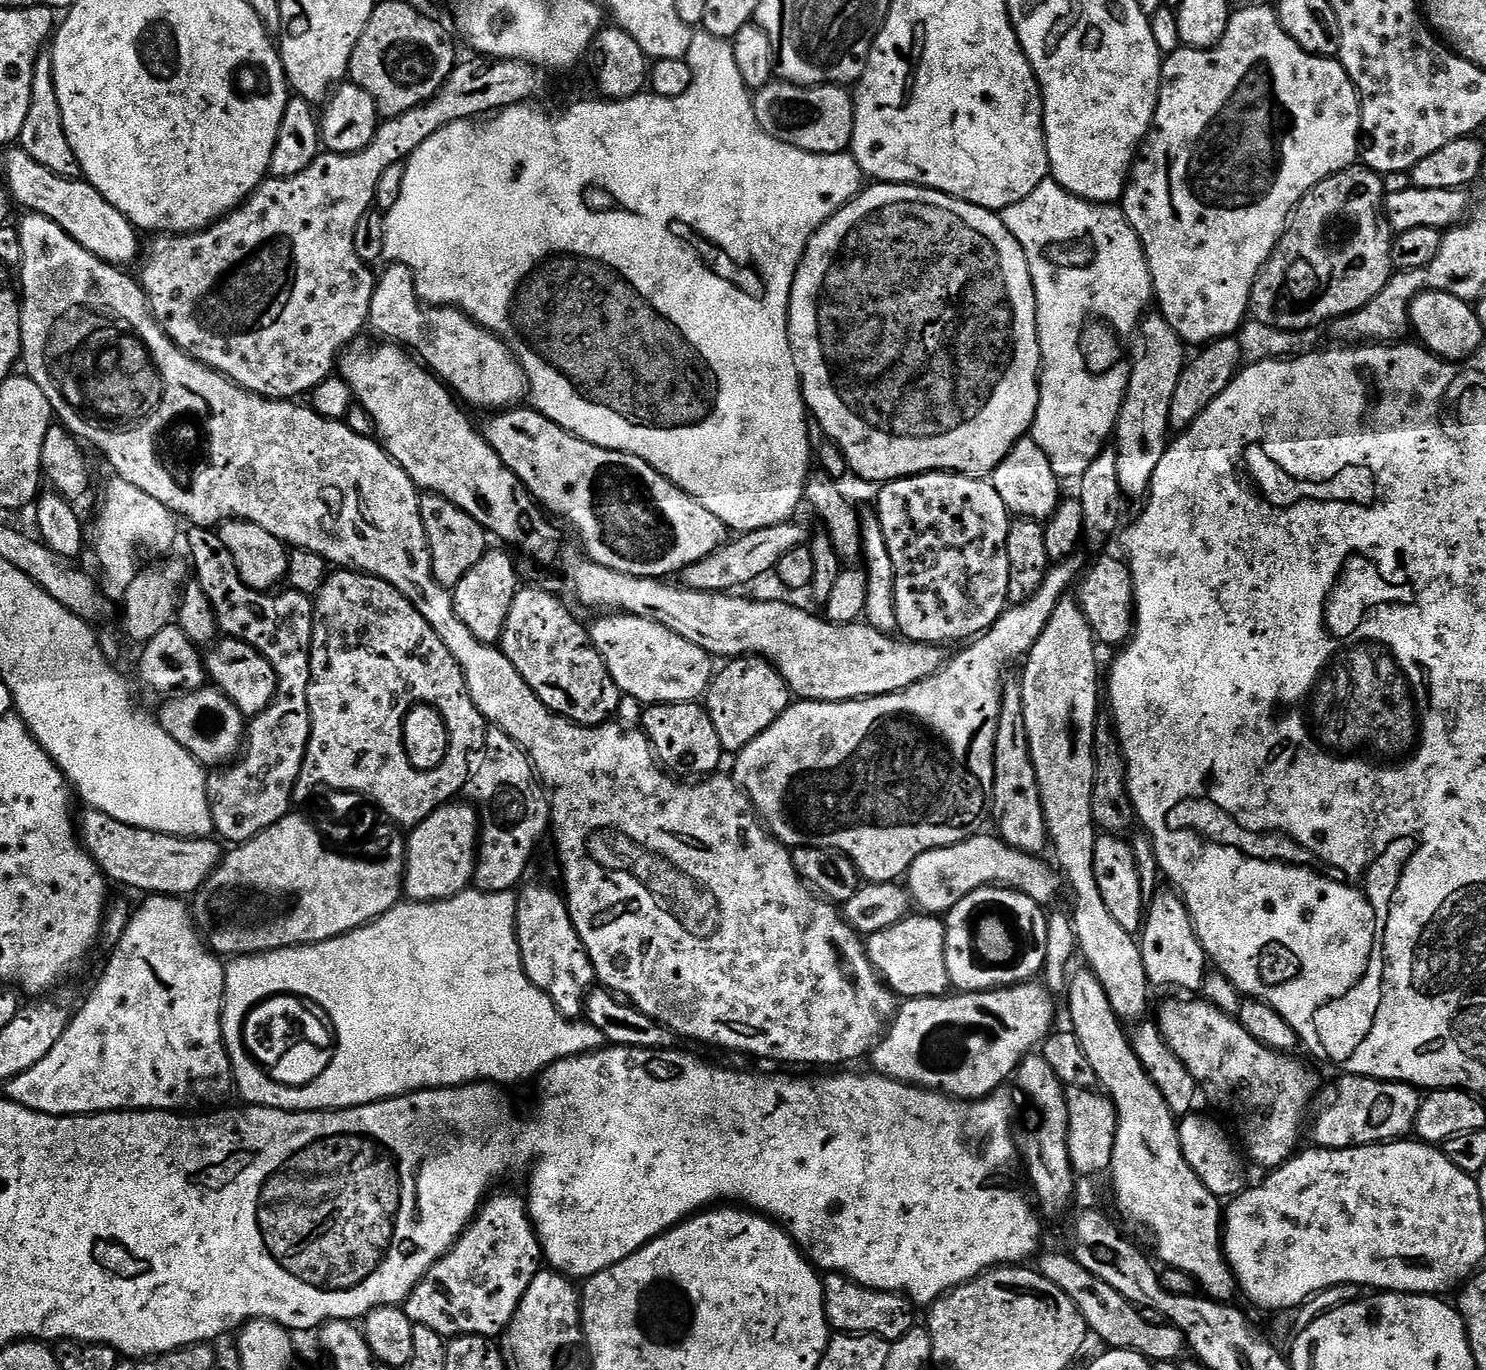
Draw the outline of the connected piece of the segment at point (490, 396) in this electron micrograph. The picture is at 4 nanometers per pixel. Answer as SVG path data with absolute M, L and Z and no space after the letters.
M389 263L387 267L384 273L379 273L368 315L370 328L380 338L400 346L416 344L415 355L465 405L473 404L476 408L492 408L491 410L511 410L521 403L520 395L529 395L526 374L503 340L468 319L455 306L425 304L416 293L412 273L404 265Z

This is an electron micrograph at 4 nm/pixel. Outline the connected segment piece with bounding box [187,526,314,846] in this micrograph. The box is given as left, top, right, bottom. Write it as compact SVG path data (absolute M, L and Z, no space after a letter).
M192 526L187 529L188 532L188 552L192 555L192 564L196 567L195 579L202 586L204 597L210 602L210 606L216 611L216 622L219 625L219 631L225 637L235 638L237 640L245 640L250 646L254 646L263 654L270 662L270 666L276 671L277 686L276 699L273 700L272 705L266 710L262 710L262 714L251 717L250 723L246 728L246 743L242 748L242 755L235 762L221 767L219 770L213 771L208 777L208 815L212 818L212 827L215 835L221 841L229 840L229 845L239 846L245 844L246 841L252 840L258 834L262 834L270 826L274 826L280 821L283 816L289 815L293 811L294 801L292 799L292 791L298 782L298 774L302 770L302 762L306 754L306 746L310 738L310 710L308 709L308 687L310 686L310 678L312 671L310 670L310 662L312 661L312 610L314 607L314 600L311 595L297 592L293 590L269 590L266 592L259 592L250 586L246 586L246 582L242 582L242 578L238 574L238 570L234 566L234 558L230 558L230 550L226 550L226 546L222 546L222 538L213 531L212 528L202 528L199 526Z

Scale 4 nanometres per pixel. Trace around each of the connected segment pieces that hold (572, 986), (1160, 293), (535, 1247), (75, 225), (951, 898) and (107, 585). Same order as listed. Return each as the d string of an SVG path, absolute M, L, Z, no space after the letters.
M527 884L519 889L516 897L516 937L522 954L524 973L530 978L530 982L534 982L534 986L538 986L538 990L548 995L550 1002L554 1002L554 1006L563 1016L583 1017L584 1000L597 983L596 971L586 954L586 946L582 946L582 938L578 938L578 930L568 913L567 899L557 889L556 893L548 884Z
M1252 4L1249 8L1240 8L1231 13L1228 18L1226 32L1222 34L1222 38L1213 48L1185 48L1183 46L1176 49L1175 52L1169 52L1163 57L1160 65L1160 93L1158 94L1158 102L1156 103L1156 113L1152 119L1152 129L1148 131L1144 138L1143 144L1140 145L1140 151L1135 160L1132 162L1132 170L1128 173L1128 183L1124 185L1124 194L1122 197L1122 207L1124 209L1124 217L1130 222L1130 226L1138 234L1138 238L1144 247L1144 257L1148 263L1148 269L1152 275L1152 286L1154 289L1154 304L1159 315L1170 324L1174 330L1174 334L1178 334L1185 345L1207 346L1214 340L1223 340L1232 338L1237 335L1242 324L1250 312L1252 302L1252 287L1258 278L1260 269L1264 267L1264 263L1272 256L1272 251L1276 248L1276 243L1280 241L1280 237L1284 235L1285 228L1288 227L1288 221L1293 211L1300 204L1300 200L1314 186L1318 186L1318 182L1322 182L1326 177L1338 174L1342 170L1353 167L1357 163L1360 155L1360 96L1356 93L1356 87L1352 84L1352 80L1346 74L1346 70L1341 66L1339 59L1329 58L1327 56L1312 56L1306 50L1302 50L1302 46L1298 46L1298 42L1294 42L1294 38L1290 38L1290 34L1286 34L1286 30L1280 24L1278 12L1275 7L1267 8L1264 4Z
M492 1196L481 1203L473 1221L465 1228L459 1240L452 1245L437 1264L420 1279L418 1286L408 1295L402 1307L404 1313L412 1319L413 1324L430 1326L430 1330L438 1330L445 1338L457 1336L503 1337L508 1331L508 1323L514 1318L530 1282L542 1268L540 1240L532 1227L532 1219L528 1216L528 1205L525 1197Z
M12 146L7 149L4 156L4 179L3 183L7 187L9 197L15 203L20 203L24 210L29 213L45 216L54 221L74 242L78 242L90 254L94 254L99 260L105 260L107 264L117 266L128 266L124 264L135 265L142 252L142 240L138 235L138 229L135 228L128 219L94 186L89 184L83 178L69 178L59 176L57 172L46 166L38 166L30 154L23 152L18 146Z
M984 835L971 836L954 846L926 850L926 854L914 858L906 873L906 889L911 903L920 907L917 909L921 913L930 916L947 914L955 904L962 902L962 898L966 898L966 894L989 886L1012 888L1034 898L1034 902L1042 906L1055 902L1060 888L1062 892L1062 876L1051 863L1048 865L1044 858L1011 848L999 835Z
M112 478L104 492L100 525L90 532L91 547L92 544L96 547L96 560L104 571L102 591L108 601L123 601L126 590L130 590L130 582L134 582L138 571L136 551L139 548L153 548L156 552L166 551L176 540L176 523L176 513L162 506L158 498L150 498L146 490L138 490L138 486L130 486L130 482Z

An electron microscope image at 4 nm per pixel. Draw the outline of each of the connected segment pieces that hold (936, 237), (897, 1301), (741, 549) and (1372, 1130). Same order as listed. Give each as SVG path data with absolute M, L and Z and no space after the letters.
M883 182L873 183L865 187L860 195L848 203L844 208L836 211L829 220L825 222L813 236L808 239L808 245L804 256L794 278L794 286L788 303L788 337L790 338L790 350L794 354L794 366L798 366L800 385L804 391L804 403L808 406L811 419L820 423L820 428L825 432L824 436L840 448L845 456L849 469L855 471L864 480L876 480L875 482L887 482L897 480L903 476L916 476L919 472L934 472L943 470L945 472L958 472L962 476L979 476L981 478L991 477L993 470L1002 463L1006 454L1020 440L1025 439L1031 433L1032 423L1038 410L1040 401L1040 370L1042 361L1040 359L1040 343L1038 342L1038 330L1036 329L1036 295L1030 278L1030 266L1026 262L1026 254L1022 246L1006 230L1003 219L997 213L988 208L979 208L965 200L955 200L953 196L947 196L941 192L935 192L933 188L920 188L916 184L885 184Z
M829 1272L823 1277L824 1309L828 1327L836 1334L863 1334L880 1336L886 1341L902 1338L917 1323L914 1305L907 1296L898 1292L879 1292L876 1288L867 1288L841 1272Z
M795 519L782 522L778 526L766 526L762 530L754 530L753 532L741 532L735 538L729 539L720 545L718 550L714 550L706 558L702 558L698 562L694 562L690 566L686 566L682 573L682 584L685 588L693 588L694 590L702 590L703 592L727 592L740 590L743 584L752 584L759 576L764 576L775 569L778 561L786 554L790 554L790 550L795 548L803 548L809 543L809 529L804 529L802 525L796 524Z
M1347 1074L1341 1075L1339 1078L1341 1080L1336 1084L1336 1093L1333 1094L1332 1101L1317 1114L1316 1121L1314 1121L1315 1116L1311 1121L1311 1143L1315 1147L1346 1150L1347 1148L1361 1148L1367 1144L1395 1142L1407 1137L1415 1129L1422 1096L1411 1084L1400 1084L1396 1080L1371 1080L1368 1076L1349 1076Z

